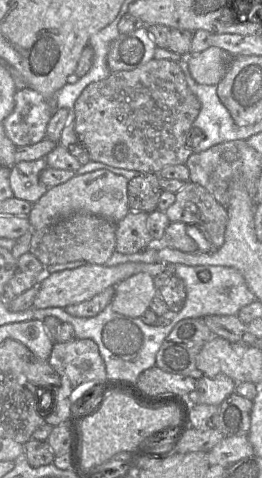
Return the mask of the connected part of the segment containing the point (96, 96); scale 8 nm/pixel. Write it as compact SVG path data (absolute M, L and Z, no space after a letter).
M153 58L132 69L111 73L107 78L89 84L73 108L75 131L90 161L114 168L156 173L169 165L185 164L193 153L189 146L190 130L200 111L200 101L189 89L177 62Z

